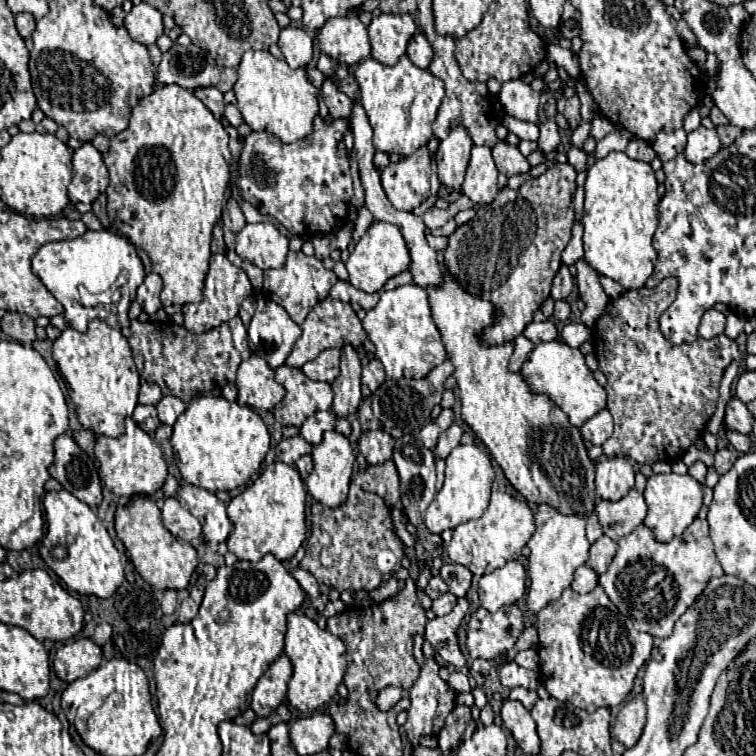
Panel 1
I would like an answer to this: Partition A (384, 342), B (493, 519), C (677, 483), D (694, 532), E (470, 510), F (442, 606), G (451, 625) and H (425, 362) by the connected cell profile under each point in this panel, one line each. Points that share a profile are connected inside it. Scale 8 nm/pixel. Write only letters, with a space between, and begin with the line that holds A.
A H
B
C
D
E
F
G

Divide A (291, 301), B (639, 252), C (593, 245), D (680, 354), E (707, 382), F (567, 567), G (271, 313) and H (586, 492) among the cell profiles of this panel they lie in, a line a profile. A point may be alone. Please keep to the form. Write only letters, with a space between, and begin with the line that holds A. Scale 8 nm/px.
A
B C
D E
F
G
H

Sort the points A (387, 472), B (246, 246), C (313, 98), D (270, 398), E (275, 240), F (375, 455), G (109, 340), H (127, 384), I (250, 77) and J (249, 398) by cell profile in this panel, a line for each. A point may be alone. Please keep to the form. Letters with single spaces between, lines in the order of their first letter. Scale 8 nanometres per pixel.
A
B E
C I
D J
F
G H

